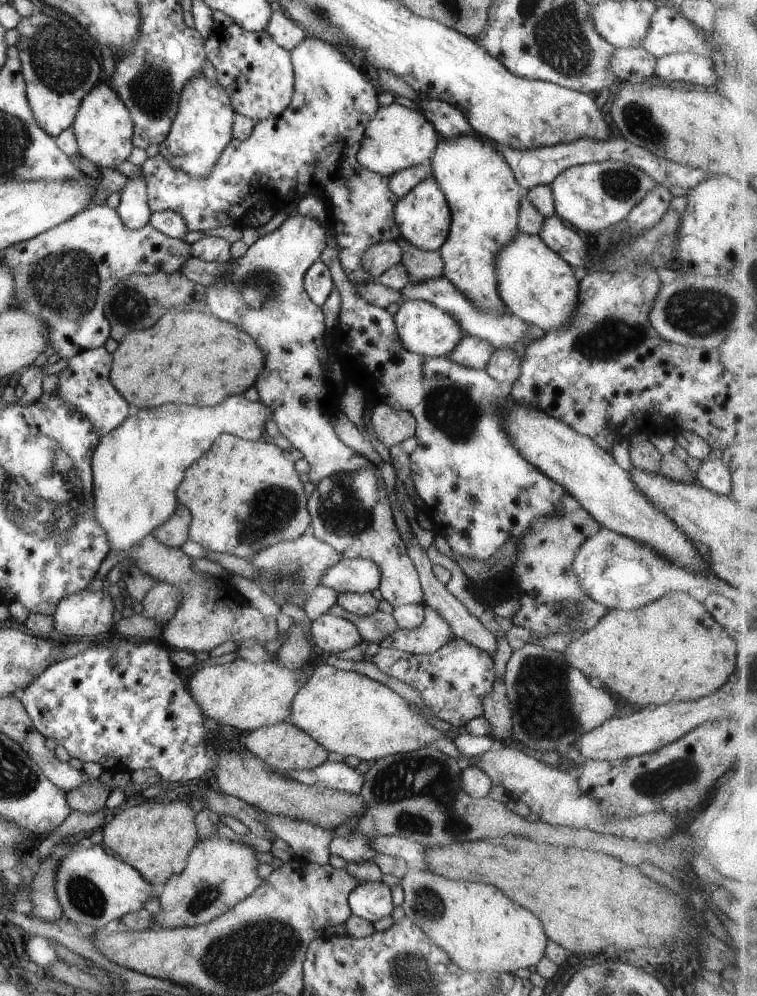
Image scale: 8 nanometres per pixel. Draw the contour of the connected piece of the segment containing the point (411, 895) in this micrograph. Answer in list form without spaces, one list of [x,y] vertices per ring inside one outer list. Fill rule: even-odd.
[[[430,870],[409,871],[402,878],[400,887],[404,891],[402,908],[406,917],[428,936],[438,948],[448,952],[446,956],[467,972],[514,973],[522,968],[536,966],[545,956],[548,938],[544,928],[532,912],[516,906],[508,896],[504,896],[498,888],[480,882],[450,880],[438,876]]]

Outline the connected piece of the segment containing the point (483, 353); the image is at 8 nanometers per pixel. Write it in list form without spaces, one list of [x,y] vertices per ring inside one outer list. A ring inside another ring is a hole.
[[[465,335],[456,344],[456,348],[448,354],[448,358],[456,364],[462,364],[468,368],[485,369],[488,360],[495,352],[492,344],[486,340],[480,340],[476,336]]]

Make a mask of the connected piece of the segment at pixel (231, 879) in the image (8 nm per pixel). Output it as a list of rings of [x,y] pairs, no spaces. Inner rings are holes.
[[[210,836],[192,848],[181,874],[172,876],[158,889],[160,910],[154,916],[153,928],[174,929],[208,924],[244,901],[262,884],[258,876],[256,850],[242,840]]]

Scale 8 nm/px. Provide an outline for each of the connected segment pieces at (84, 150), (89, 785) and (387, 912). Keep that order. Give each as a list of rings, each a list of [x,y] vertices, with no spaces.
[[[107,82],[98,83],[84,96],[71,128],[75,134],[80,155],[98,169],[117,169],[129,158],[133,149],[132,118],[128,113],[128,108],[120,102],[120,98]]]
[[[88,780],[80,788],[74,788],[67,793],[67,804],[71,810],[78,810],[86,814],[96,812],[105,807],[113,784],[102,784],[98,780]]]
[[[382,882],[360,883],[348,898],[352,915],[375,923],[391,916],[395,908],[392,890]]]

